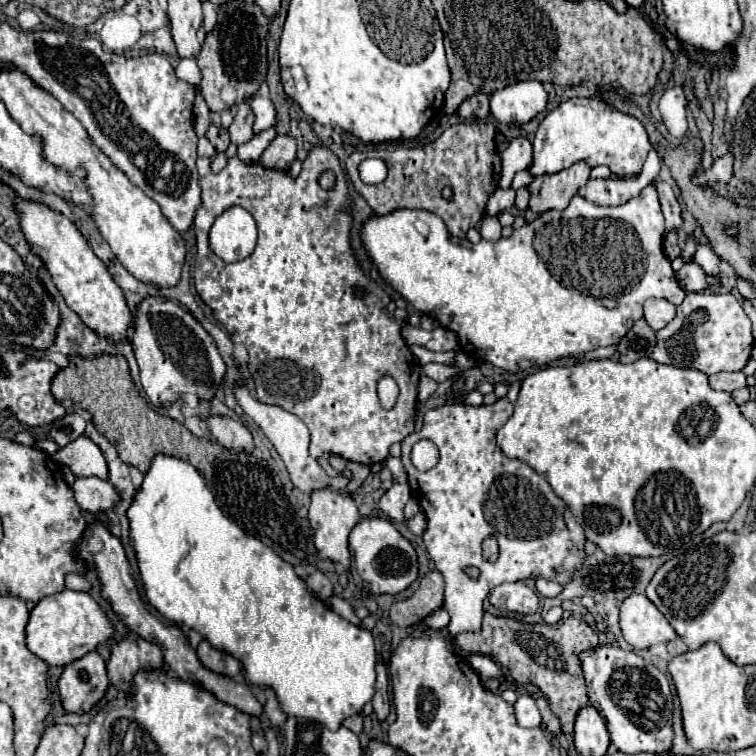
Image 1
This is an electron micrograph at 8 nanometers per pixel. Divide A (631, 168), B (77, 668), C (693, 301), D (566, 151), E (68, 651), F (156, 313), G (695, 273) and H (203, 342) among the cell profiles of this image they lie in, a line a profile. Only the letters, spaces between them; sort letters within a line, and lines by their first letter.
A D
B
C
E
F H
G

